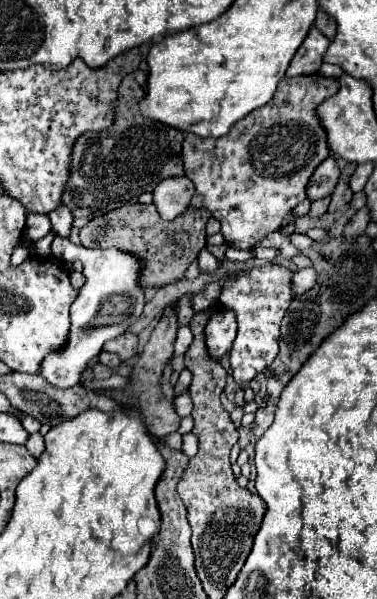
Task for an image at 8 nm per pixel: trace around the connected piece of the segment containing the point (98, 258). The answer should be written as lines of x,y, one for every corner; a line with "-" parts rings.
55,236
51,244
51,252
57,258
79,260
85,268
85,278
87,278
85,286
79,290
79,296
71,304
71,328
69,328
67,342
59,350
49,352
39,366
39,374
51,386
71,388
79,384
81,374
85,372
91,358
95,358
101,352
103,344
123,334
135,322
135,316
139,318
139,314
143,312
145,294
141,286
137,284
141,262
127,252
119,252
115,248
111,250
95,248
93,250
93,248
77,246
63,236

